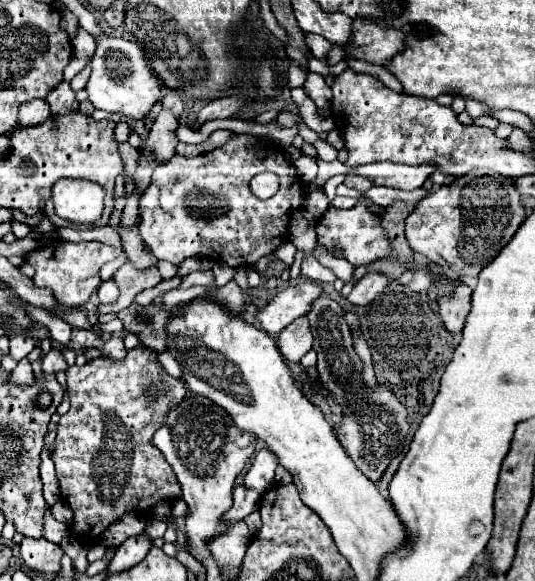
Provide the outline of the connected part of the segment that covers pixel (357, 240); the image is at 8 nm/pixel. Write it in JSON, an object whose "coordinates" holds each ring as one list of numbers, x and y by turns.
{"coordinates":[[359,202,355,208,349,208,349,210,339,210,335,206,329,206,327,212,315,222,315,232,317,232,317,246,327,248,331,256,335,256,337,250,341,248,341,258,355,268,369,266,393,254,391,240,385,228,381,226,381,216,371,212,365,202]]}

